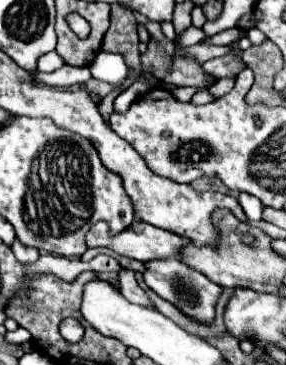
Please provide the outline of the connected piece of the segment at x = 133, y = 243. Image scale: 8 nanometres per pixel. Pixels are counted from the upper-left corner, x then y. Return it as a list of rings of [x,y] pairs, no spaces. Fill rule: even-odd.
[[[99,221],[87,233],[87,247],[107,247],[117,255],[125,255],[137,261],[151,261],[155,257],[179,257],[179,251],[187,243],[189,239],[141,221],[135,221],[117,235],[109,235],[107,223]]]

